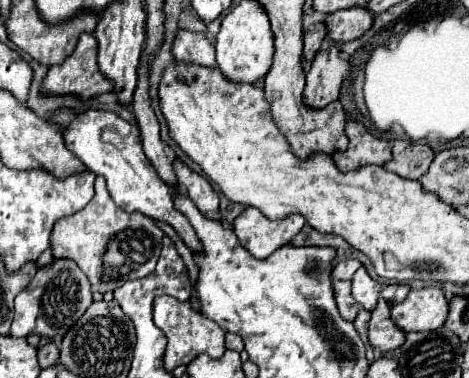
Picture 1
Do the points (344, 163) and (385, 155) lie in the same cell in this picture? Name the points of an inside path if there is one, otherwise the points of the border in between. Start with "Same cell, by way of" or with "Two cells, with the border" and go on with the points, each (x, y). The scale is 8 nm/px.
Same cell, by way of (367, 155)

